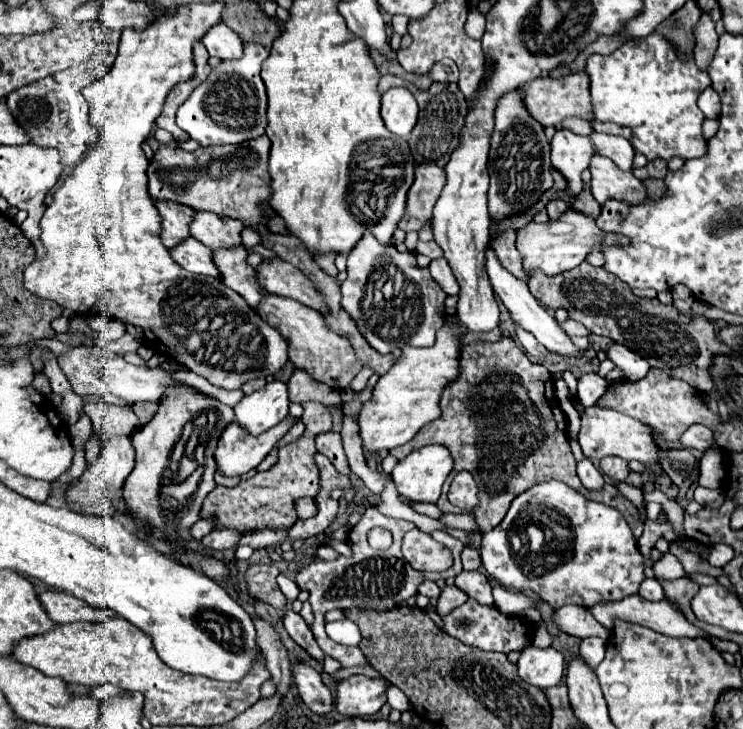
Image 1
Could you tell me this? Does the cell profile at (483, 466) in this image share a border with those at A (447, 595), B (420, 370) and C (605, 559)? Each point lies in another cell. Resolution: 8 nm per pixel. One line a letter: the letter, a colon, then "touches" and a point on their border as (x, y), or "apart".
A: apart
B: touches (438, 404)
C: touches (574, 490)

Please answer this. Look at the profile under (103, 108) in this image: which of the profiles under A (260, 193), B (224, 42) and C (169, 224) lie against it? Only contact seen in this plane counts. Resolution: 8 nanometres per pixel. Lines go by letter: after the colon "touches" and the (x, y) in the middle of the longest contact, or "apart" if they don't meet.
A: touches (147, 182)
B: touches (210, 28)
C: touches (160, 225)

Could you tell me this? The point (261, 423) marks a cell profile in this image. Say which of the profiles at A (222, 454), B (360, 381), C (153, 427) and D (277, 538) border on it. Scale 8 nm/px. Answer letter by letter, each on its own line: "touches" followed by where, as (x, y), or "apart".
A: touches (263, 430)
B: apart
C: touches (234, 413)
D: apart

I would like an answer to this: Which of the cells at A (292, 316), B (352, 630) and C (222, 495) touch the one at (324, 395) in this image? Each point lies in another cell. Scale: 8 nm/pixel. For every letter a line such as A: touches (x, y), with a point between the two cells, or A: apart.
A: touches (316, 379)
B: apart
C: touches (319, 401)

